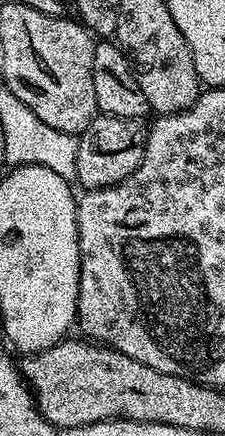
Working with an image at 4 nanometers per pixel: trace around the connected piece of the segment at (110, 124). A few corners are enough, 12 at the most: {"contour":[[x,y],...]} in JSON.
{"contour":[[98,114],[78,136],[78,184],[125,180],[145,155],[138,120]]}

